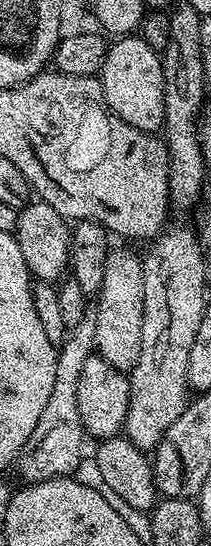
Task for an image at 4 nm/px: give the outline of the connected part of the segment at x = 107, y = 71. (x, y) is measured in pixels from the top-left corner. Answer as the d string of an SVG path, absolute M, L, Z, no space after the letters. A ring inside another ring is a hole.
M139 35L122 36L113 39L108 44L108 52L104 56L104 65L100 67L98 73L108 109L122 122L134 126L140 132L156 134L164 126L164 75L160 65L161 59L161 53L150 50L150 46L146 46L146 42Z

